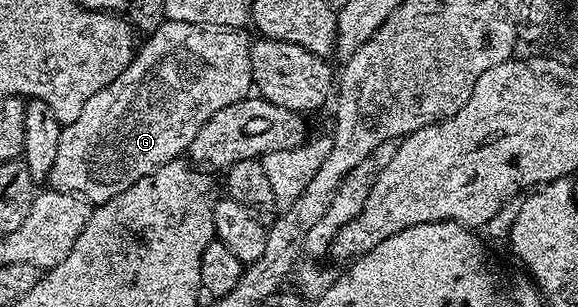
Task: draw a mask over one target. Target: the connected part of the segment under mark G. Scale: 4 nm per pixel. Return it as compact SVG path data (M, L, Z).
M167 19L155 32L148 34L142 45L140 42L133 54L133 62L126 67L123 75L119 75L115 83L103 87L103 91L91 95L91 99L83 103L79 119L62 128L55 167L51 167L49 172L48 188L70 193L96 207L127 191L160 165L178 160L215 111L223 111L223 107L239 103L250 96L254 88L249 50L251 37L241 32L245 31L237 27L210 27Z

